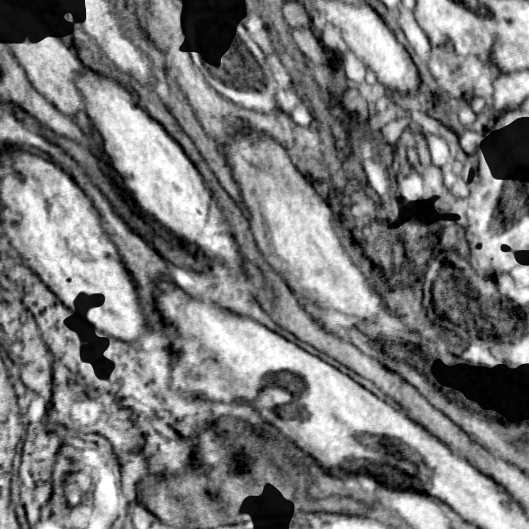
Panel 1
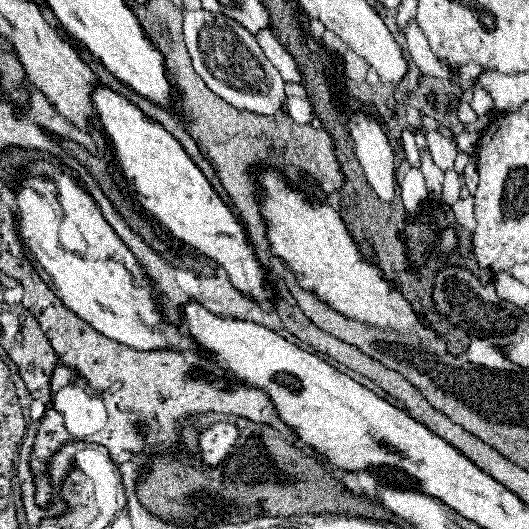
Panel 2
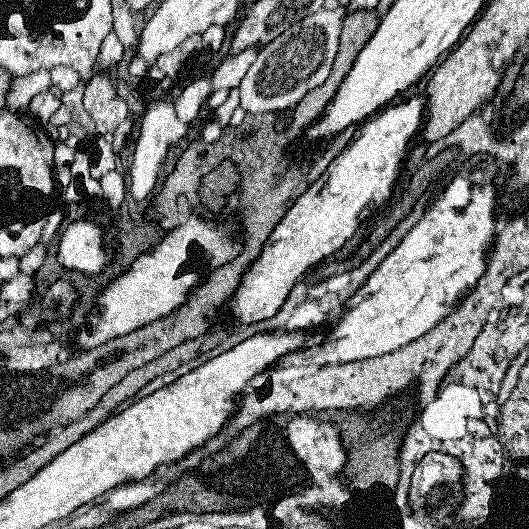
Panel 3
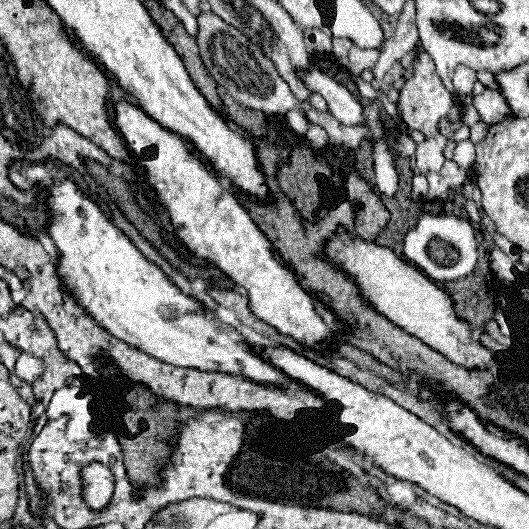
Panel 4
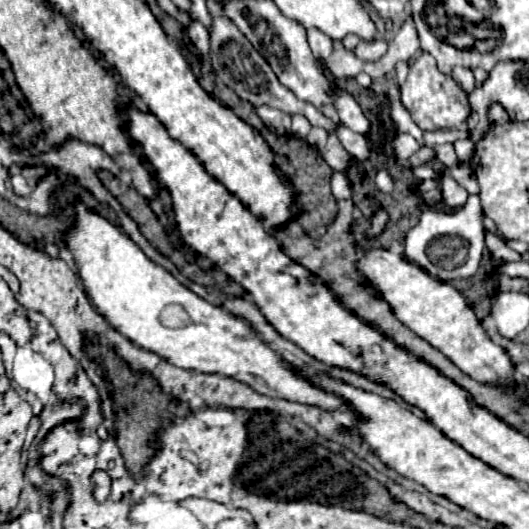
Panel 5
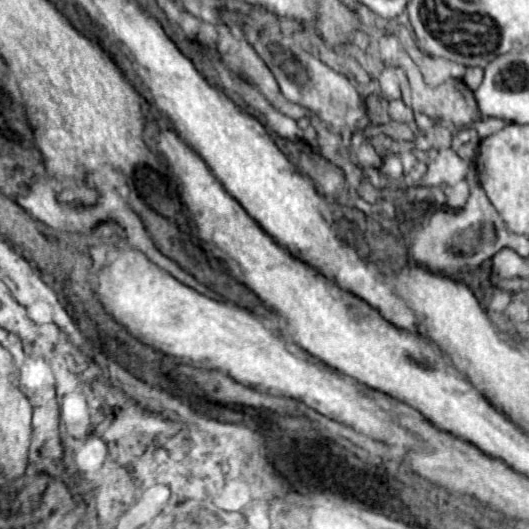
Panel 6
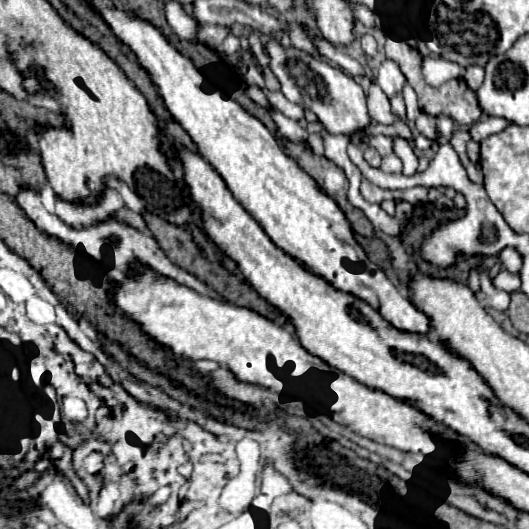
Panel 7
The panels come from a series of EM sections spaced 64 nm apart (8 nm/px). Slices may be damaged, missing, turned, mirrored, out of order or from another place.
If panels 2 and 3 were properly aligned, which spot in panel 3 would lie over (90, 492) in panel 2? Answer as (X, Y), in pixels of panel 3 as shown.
(438, 492)

